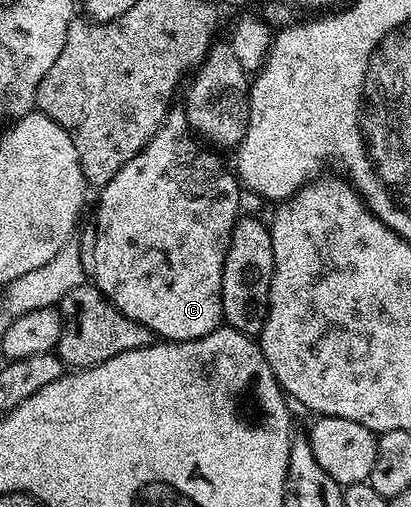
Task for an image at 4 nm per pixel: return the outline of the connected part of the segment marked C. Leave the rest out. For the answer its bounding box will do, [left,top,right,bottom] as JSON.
[89,106,241,342]

